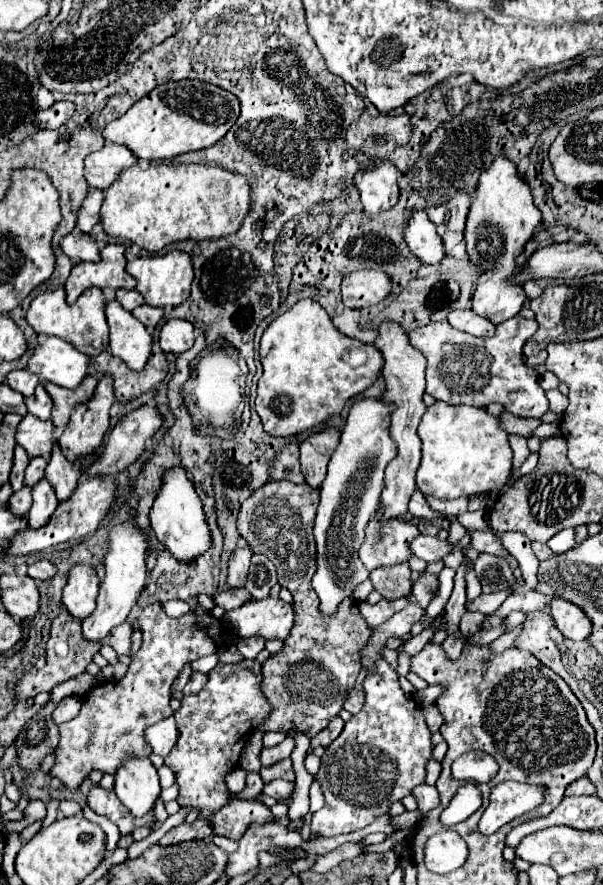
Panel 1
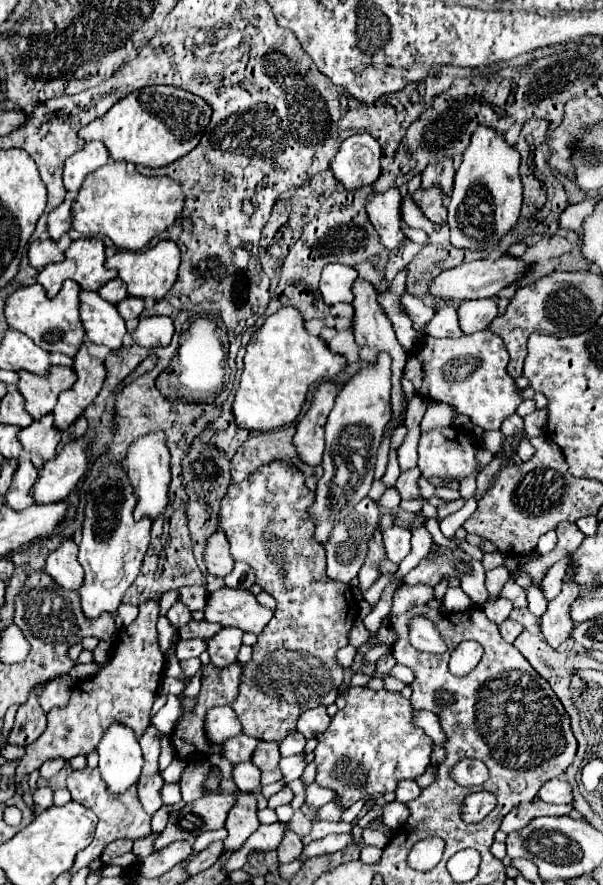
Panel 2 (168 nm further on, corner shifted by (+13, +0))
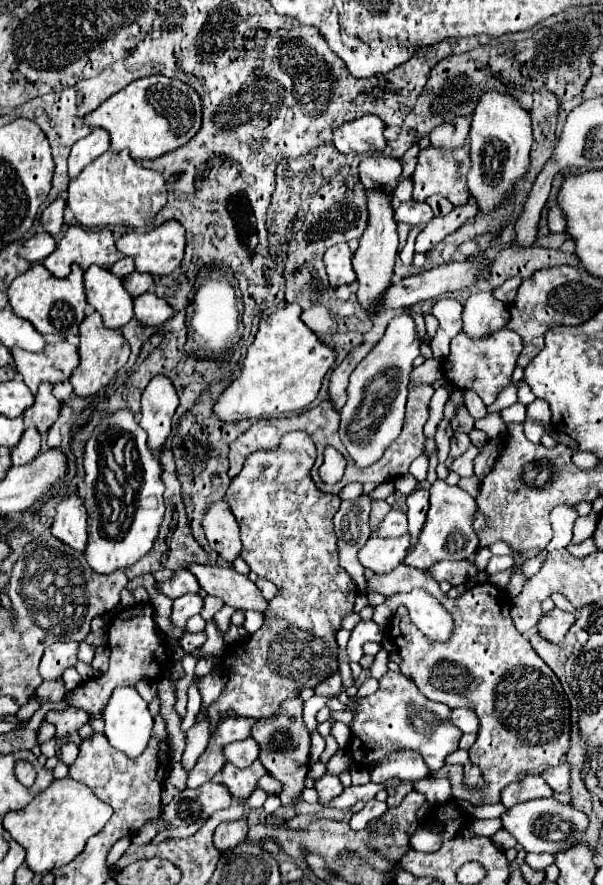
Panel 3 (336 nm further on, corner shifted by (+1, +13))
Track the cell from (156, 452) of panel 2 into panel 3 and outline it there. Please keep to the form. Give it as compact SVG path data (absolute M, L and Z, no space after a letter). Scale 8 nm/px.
M157 375L147 385L141 397L141 419L139 425L149 435L149 449L163 451L163 445L171 433L171 419L179 405L179 397L171 381L163 375Z

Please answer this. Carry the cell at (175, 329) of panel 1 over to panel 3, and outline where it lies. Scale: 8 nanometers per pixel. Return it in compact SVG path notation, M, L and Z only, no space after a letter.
M153 291L135 299L135 317L143 327L159 327L167 319L173 319L175 309Z

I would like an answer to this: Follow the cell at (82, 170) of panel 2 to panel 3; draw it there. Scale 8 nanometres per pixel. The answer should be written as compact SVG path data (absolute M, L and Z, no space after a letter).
M93 129L87 137L79 139L69 155L69 177L75 179L93 159L109 149L109 133L105 129Z

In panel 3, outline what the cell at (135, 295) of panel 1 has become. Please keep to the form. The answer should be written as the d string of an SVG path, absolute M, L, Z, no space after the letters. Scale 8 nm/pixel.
M129 257L119 259L119 261L111 267L111 273L117 275L119 279L125 279L125 275L131 275L133 271L135 271L135 265L133 265L133 259L129 259Z

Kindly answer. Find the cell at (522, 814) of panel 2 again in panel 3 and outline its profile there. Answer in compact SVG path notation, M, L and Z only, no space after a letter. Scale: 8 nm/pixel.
M529 775L517 783L511 783L503 791L501 803L505 807L513 807L517 803L525 803L529 799L539 799L539 797L553 797L553 789L539 775Z

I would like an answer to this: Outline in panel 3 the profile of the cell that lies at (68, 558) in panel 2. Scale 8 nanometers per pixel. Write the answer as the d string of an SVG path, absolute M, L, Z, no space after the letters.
M77 493L67 495L57 505L55 523L51 527L53 537L57 537L67 547L85 553L87 547L87 511Z

